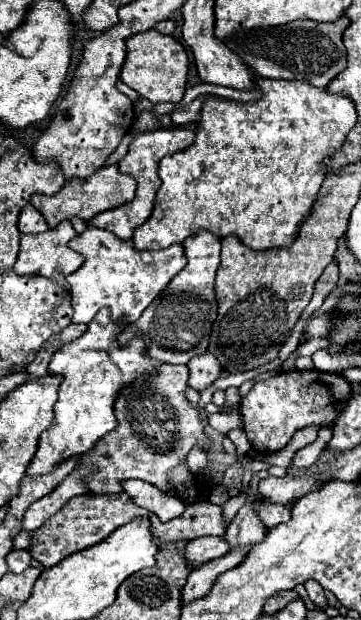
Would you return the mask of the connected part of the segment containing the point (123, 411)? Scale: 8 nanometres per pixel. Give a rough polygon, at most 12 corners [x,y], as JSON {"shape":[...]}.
{"shape":[[162,364],[114,404],[116,430],[80,462],[94,494],[208,450],[184,396],[188,366]]}

